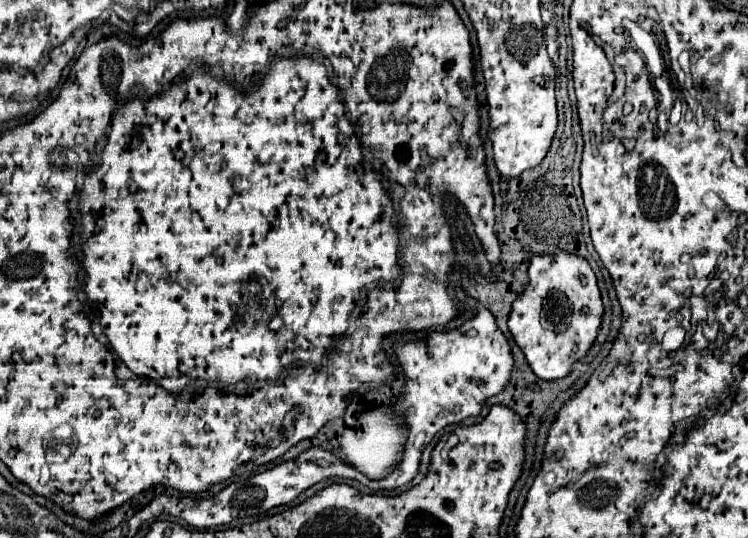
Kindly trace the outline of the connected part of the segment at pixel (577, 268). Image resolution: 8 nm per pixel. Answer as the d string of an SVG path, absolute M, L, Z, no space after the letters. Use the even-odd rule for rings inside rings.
M568 251L532 255L524 291L516 297L508 315L508 329L516 345L522 349L530 369L540 379L550 381L566 377L570 365L590 349L592 341L596 339L602 313L604 307L596 285L596 275L584 257ZM560 325L562 331L544 329Z

